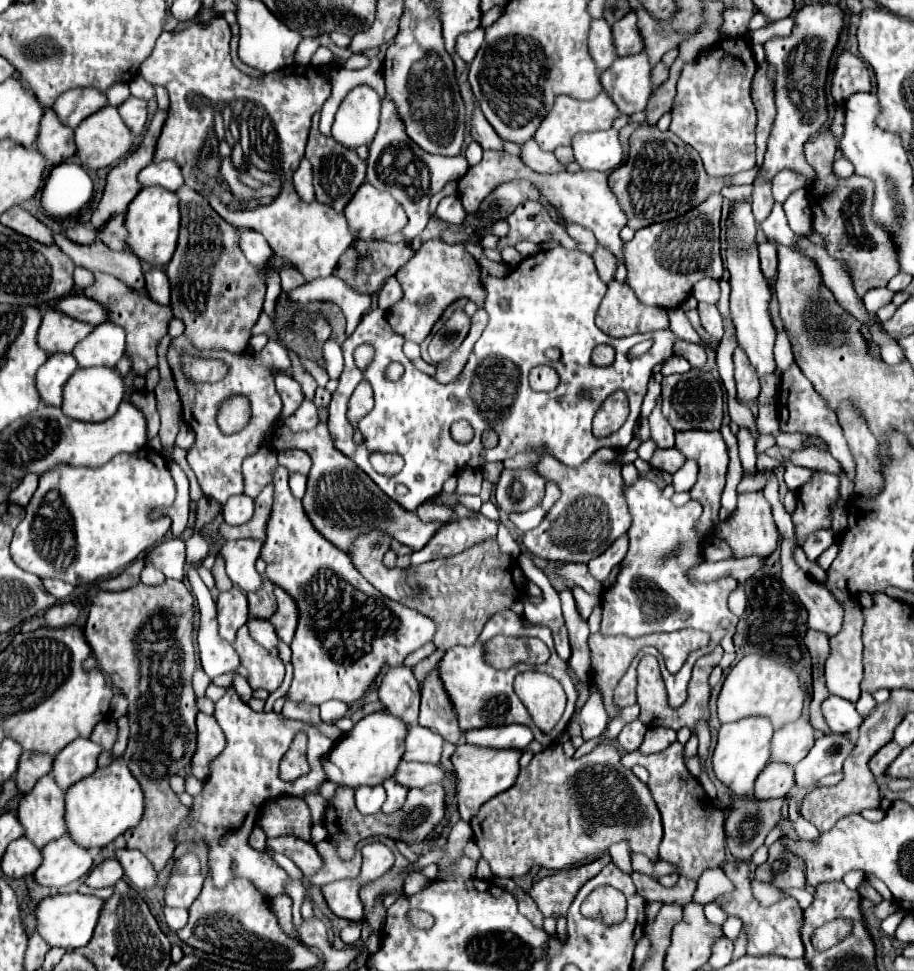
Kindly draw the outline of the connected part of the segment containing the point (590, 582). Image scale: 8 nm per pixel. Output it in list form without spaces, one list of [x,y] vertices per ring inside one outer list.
[[[568,563],[566,567],[560,567],[558,569],[558,575],[564,577],[566,581],[586,589],[588,593],[592,593],[594,597],[600,597],[602,595],[602,583],[598,583],[590,571],[588,571],[588,565],[574,565],[574,563]]]

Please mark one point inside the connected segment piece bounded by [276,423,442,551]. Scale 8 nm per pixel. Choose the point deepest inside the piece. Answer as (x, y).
(342, 502)

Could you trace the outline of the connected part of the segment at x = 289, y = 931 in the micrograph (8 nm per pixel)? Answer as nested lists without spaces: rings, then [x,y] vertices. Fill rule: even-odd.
[[[278,895],[270,901],[270,909],[274,909],[274,915],[278,917],[278,923],[282,925],[282,933],[296,937],[296,941],[300,941],[298,933],[292,927],[292,899],[288,895]]]

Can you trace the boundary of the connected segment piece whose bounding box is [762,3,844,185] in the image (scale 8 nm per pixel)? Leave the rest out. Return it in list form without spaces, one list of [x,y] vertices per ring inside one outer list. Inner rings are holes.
[[[810,3],[794,11],[794,29],[788,37],[772,37],[764,43],[766,61],[776,69],[776,107],[778,115],[768,139],[768,151],[762,169],[766,177],[774,177],[782,169],[796,169],[808,177],[808,185],[814,181],[814,169],[806,163],[802,145],[816,135],[828,123],[826,107],[826,77],[832,51],[840,39],[844,27],[844,11],[832,3]]]

